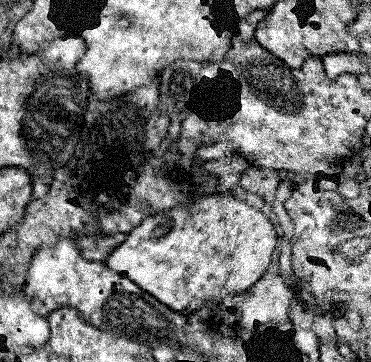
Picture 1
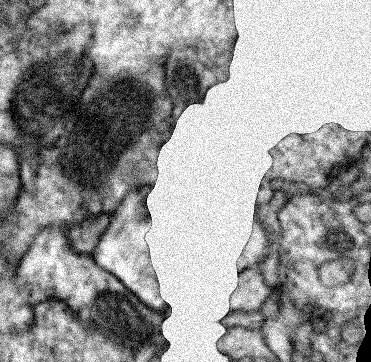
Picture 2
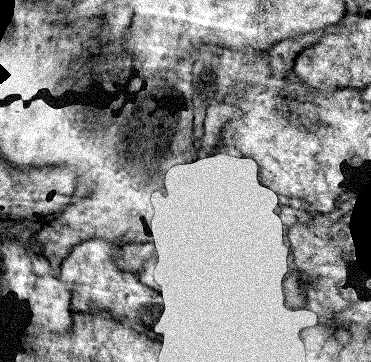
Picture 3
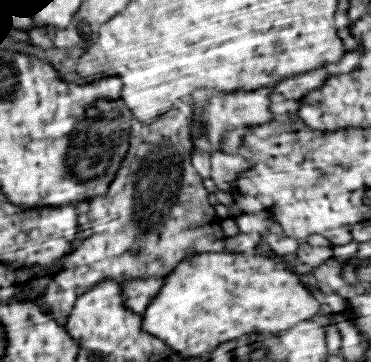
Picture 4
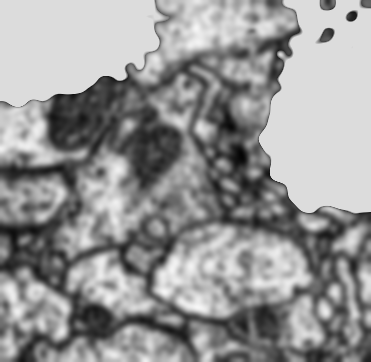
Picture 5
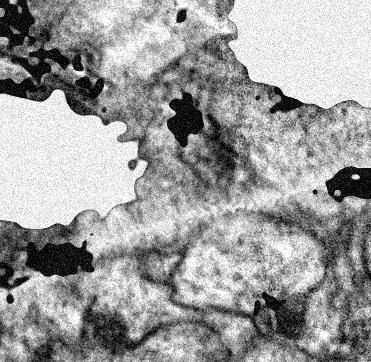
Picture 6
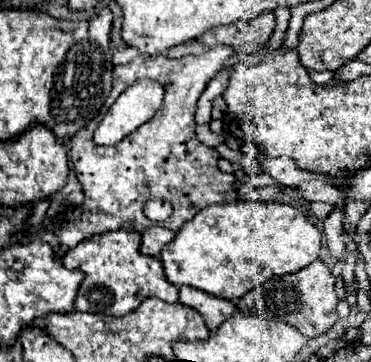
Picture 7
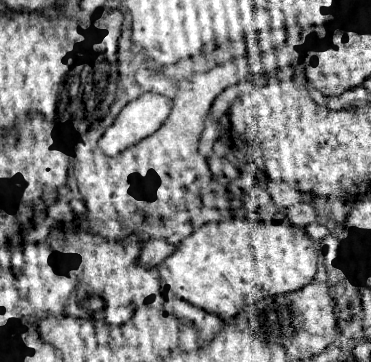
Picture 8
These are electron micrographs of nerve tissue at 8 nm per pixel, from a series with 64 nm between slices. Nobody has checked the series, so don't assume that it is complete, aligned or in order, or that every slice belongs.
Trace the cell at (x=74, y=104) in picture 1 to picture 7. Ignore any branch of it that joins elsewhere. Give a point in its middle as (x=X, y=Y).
(x=17, y=66)

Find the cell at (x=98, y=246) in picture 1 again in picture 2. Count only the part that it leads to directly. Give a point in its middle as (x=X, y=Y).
(x=82, y=239)

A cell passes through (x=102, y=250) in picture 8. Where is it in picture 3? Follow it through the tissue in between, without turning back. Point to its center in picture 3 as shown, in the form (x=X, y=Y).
(x=98, y=282)

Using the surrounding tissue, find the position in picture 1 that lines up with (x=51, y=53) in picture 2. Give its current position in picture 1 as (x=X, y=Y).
(x=44, y=62)

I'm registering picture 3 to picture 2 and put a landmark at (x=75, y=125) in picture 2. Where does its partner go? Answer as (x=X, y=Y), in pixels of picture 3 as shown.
(x=116, y=147)

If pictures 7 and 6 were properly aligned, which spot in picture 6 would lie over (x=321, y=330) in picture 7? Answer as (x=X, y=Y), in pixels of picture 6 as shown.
(x=329, y=356)

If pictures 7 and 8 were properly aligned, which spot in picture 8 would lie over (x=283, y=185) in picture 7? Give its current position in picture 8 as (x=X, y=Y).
(x=282, y=206)

